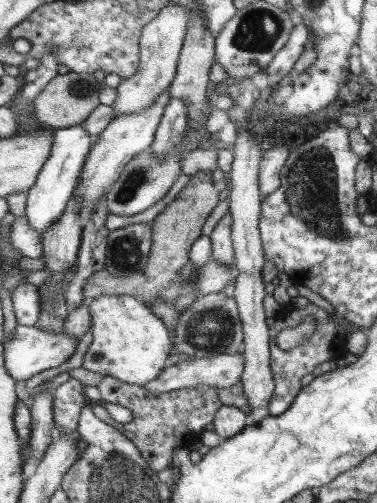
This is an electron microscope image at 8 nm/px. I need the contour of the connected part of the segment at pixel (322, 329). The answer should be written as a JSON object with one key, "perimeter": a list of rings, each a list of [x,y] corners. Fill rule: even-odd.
{"perimeter":[[[310,303],[304,308],[294,306],[288,308],[283,315],[276,319],[274,326],[269,328],[269,334],[272,339],[272,344],[270,345],[271,371],[273,373],[274,382],[276,383],[274,396],[270,404],[268,404],[271,416],[277,417],[282,415],[282,413],[287,412],[287,409],[295,402],[294,395],[301,393],[300,389],[302,389],[300,383],[298,383],[298,379],[302,379],[304,375],[312,375],[312,372],[320,363],[332,359],[332,355],[334,355],[332,343],[334,343],[334,339],[336,339],[336,328],[339,325],[340,323],[330,313],[326,312],[325,309],[316,306],[314,303]],[[308,315],[312,315],[312,317],[316,319],[316,331],[310,335],[310,338],[308,338],[304,344],[300,344],[294,349],[290,349],[289,351],[280,349],[278,342],[275,342],[278,333],[282,330],[296,327],[296,325],[299,325],[300,321],[302,321],[304,317],[308,317]]]}

